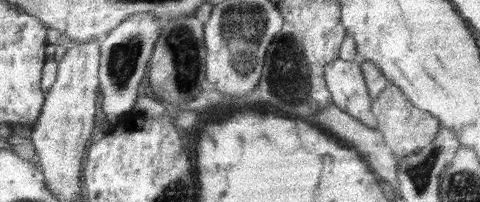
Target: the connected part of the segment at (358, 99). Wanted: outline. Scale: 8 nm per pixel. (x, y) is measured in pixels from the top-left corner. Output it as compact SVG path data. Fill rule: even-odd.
M339 58L328 63L325 81L337 107L362 121L367 127L378 129L378 118L373 113L373 100L359 59L343 61Z

